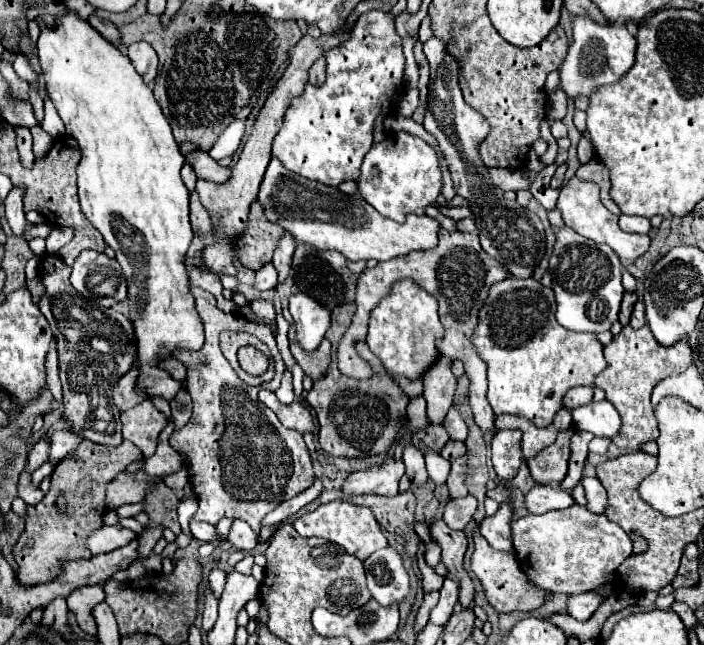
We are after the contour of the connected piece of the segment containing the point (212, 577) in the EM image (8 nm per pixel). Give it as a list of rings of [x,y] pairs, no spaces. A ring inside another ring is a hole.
[[[214,567],[214,569],[210,571],[210,575],[208,575],[208,581],[210,581],[210,587],[212,587],[214,595],[220,597],[220,593],[222,593],[222,589],[224,589],[224,581],[226,581],[226,571]]]

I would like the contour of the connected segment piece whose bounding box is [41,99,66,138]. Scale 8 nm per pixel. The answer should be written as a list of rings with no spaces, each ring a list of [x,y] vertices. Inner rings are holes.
[[[49,99],[44,100],[44,113],[41,127],[54,138],[64,135],[66,133],[65,126]]]

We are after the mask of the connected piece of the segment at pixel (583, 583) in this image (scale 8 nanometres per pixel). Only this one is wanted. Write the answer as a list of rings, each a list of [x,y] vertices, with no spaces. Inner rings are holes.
[[[572,505],[568,509],[550,511],[542,515],[526,515],[522,519],[512,519],[512,545],[516,551],[516,559],[522,565],[522,571],[528,575],[532,583],[542,587],[550,593],[586,593],[596,589],[598,585],[604,585],[614,579],[614,573],[618,565],[632,553],[630,537],[612,521],[606,519],[606,515],[592,515],[582,505]]]

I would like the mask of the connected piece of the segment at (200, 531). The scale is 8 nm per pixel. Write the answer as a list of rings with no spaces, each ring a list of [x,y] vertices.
[[[192,521],[190,523],[190,531],[196,539],[200,539],[202,543],[210,543],[210,541],[220,541],[218,537],[218,531],[214,525],[208,525],[208,523],[196,523]]]

